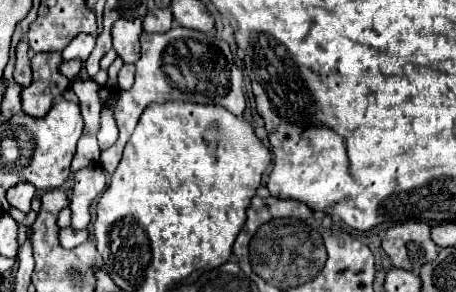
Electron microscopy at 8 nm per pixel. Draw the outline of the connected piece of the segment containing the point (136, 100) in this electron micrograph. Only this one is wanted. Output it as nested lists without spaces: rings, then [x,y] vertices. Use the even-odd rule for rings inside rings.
[[[173,26],[165,34],[141,34],[141,58],[135,62],[135,84],[129,90],[119,92],[119,102],[115,106],[115,122],[119,126],[119,140],[115,146],[105,150],[99,158],[99,164],[109,174],[115,172],[123,148],[133,134],[139,116],[151,102],[195,102],[195,104],[215,104],[231,110],[235,116],[243,116],[245,112],[245,96],[241,92],[243,74],[233,64],[229,48],[225,48],[219,40],[205,36],[201,32]],[[179,42],[183,44],[179,50]],[[207,46],[213,46],[213,68],[207,68]]]

